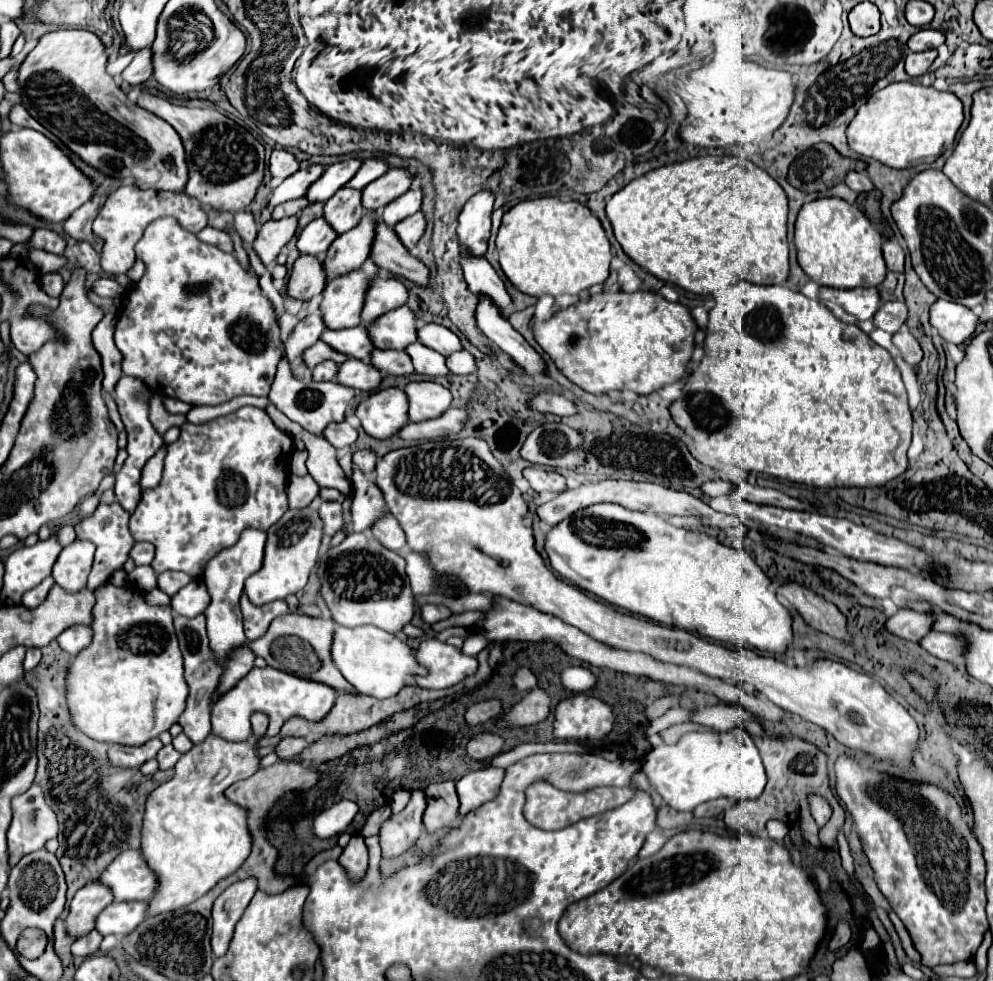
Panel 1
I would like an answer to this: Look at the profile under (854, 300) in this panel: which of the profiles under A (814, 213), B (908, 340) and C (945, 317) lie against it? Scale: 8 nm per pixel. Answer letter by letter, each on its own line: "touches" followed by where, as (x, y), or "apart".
A: touches (847, 288)
B: apart
C: apart

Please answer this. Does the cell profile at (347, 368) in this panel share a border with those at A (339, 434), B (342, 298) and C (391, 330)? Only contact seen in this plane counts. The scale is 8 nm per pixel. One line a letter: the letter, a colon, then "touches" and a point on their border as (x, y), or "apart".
A: apart
B: apart
C: apart

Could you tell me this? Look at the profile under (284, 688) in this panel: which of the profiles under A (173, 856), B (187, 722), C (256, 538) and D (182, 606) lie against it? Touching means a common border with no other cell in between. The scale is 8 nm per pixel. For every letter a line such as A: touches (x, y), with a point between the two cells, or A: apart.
A: touches (251, 728)
B: touches (211, 699)
C: touches (231, 652)
D: apart

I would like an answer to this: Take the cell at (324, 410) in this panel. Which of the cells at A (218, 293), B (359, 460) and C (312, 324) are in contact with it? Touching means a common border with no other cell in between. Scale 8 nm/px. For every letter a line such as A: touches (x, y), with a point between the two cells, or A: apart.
A: touches (275, 374)
B: apart
C: touches (287, 357)

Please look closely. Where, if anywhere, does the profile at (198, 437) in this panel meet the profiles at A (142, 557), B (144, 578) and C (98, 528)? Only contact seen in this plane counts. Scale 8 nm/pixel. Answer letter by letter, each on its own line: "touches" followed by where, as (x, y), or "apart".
A: touches (152, 544)
B: touches (153, 569)
C: touches (129, 529)

